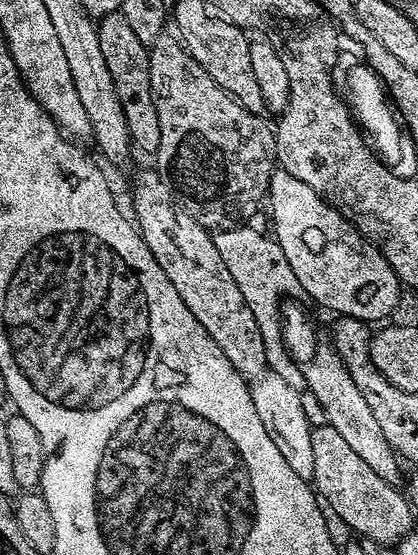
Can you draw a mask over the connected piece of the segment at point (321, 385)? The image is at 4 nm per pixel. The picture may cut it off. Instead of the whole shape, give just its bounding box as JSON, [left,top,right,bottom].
[307,344,400,485]

